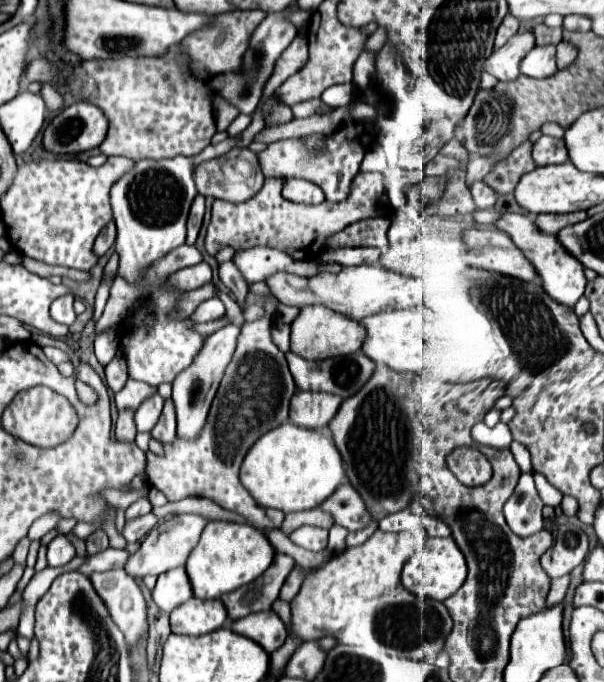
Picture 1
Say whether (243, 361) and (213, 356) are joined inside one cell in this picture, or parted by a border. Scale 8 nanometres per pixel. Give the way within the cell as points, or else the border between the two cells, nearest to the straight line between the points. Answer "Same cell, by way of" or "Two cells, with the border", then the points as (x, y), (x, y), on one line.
Two cells, with the border (198, 434), (206, 423), (212, 402), (222, 383), (226, 368), (234, 357), (234, 352), (242, 333), (242, 326)

